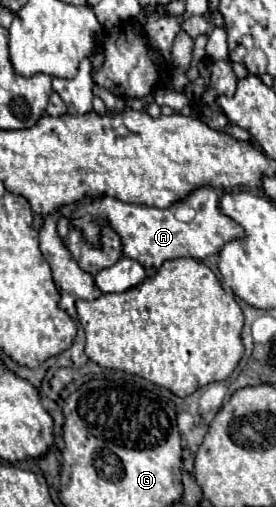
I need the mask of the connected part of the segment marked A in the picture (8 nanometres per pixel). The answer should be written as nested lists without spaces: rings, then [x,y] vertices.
[[[199,187],[193,193],[189,193],[189,205],[197,211],[193,221],[181,223],[175,219],[175,207],[167,209],[157,209],[157,207],[147,207],[147,205],[133,205],[133,203],[121,203],[119,199],[113,197],[103,197],[95,199],[87,205],[79,205],[75,211],[69,213],[69,225],[89,241],[89,245],[97,245],[101,241],[101,221],[105,221],[119,237],[123,257],[131,257],[139,261],[143,267],[155,267],[159,269],[167,259],[177,259],[177,257],[193,257],[193,259],[205,259],[215,255],[221,245],[233,239],[243,237],[241,225],[235,221],[229,221],[229,217],[221,215],[219,211],[219,193],[213,187]]]

